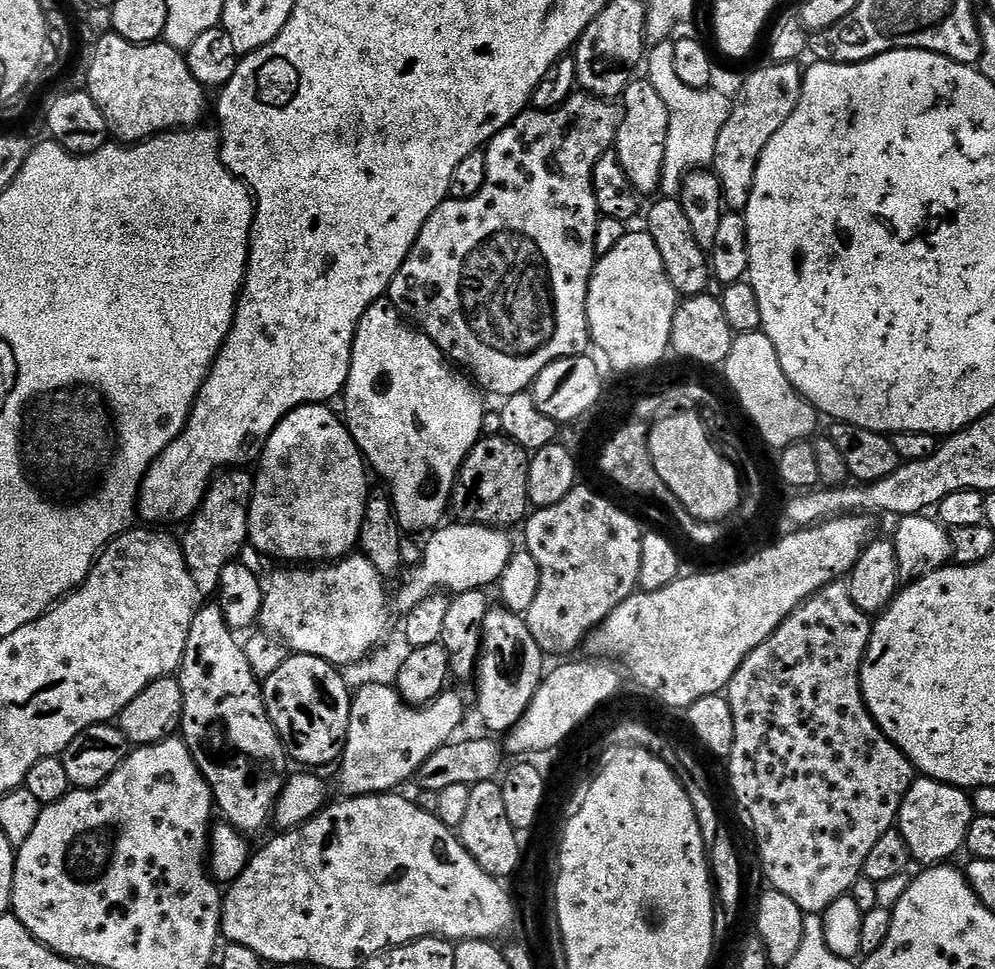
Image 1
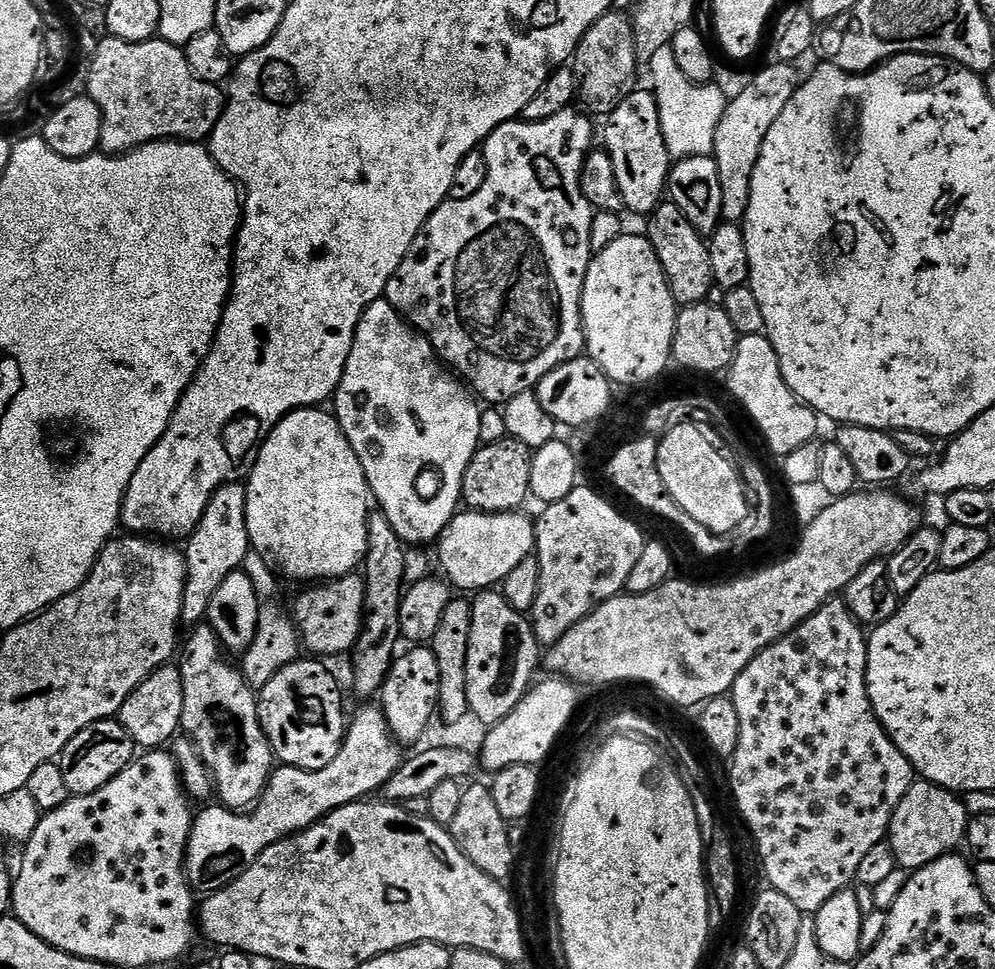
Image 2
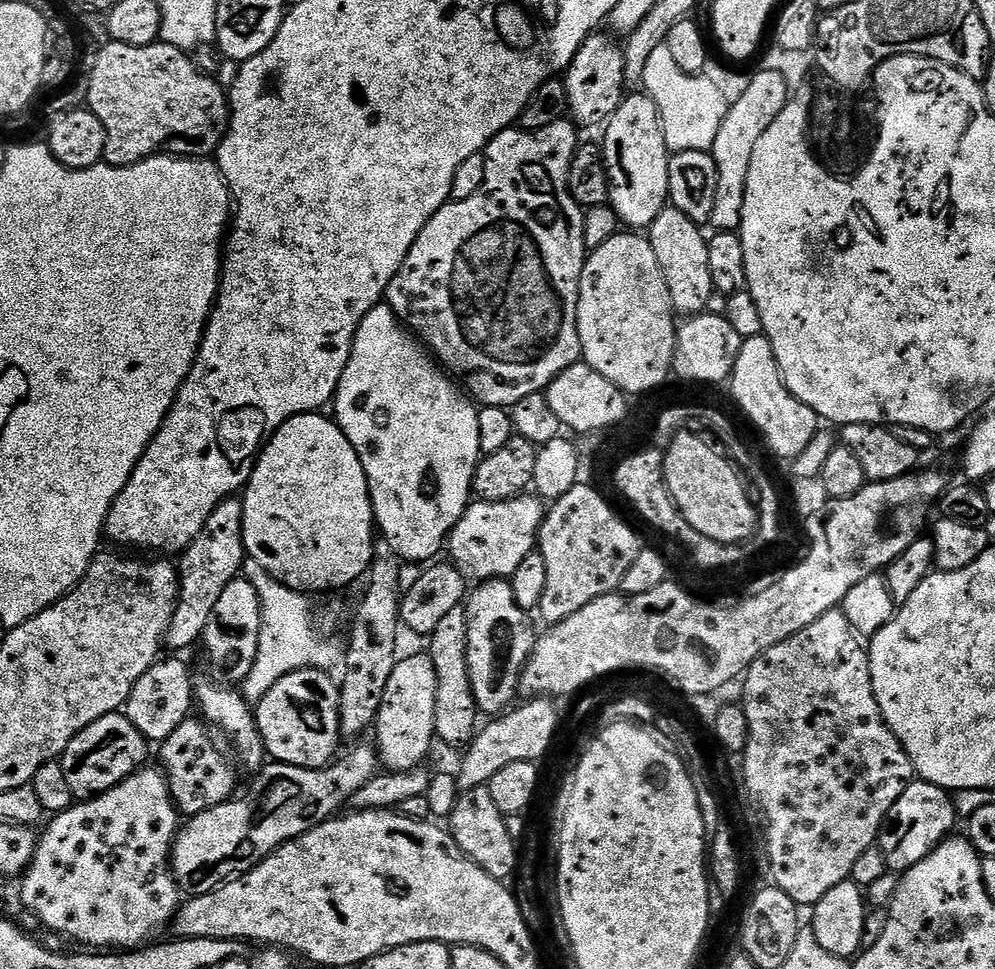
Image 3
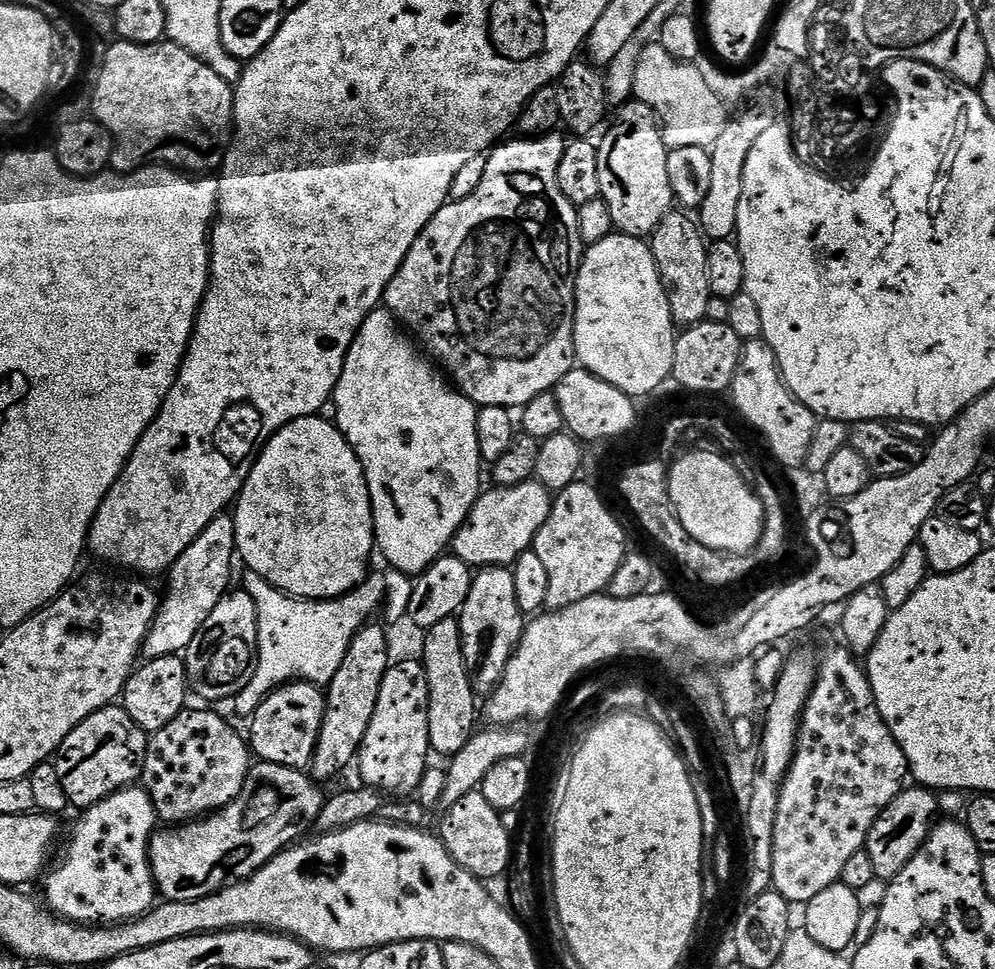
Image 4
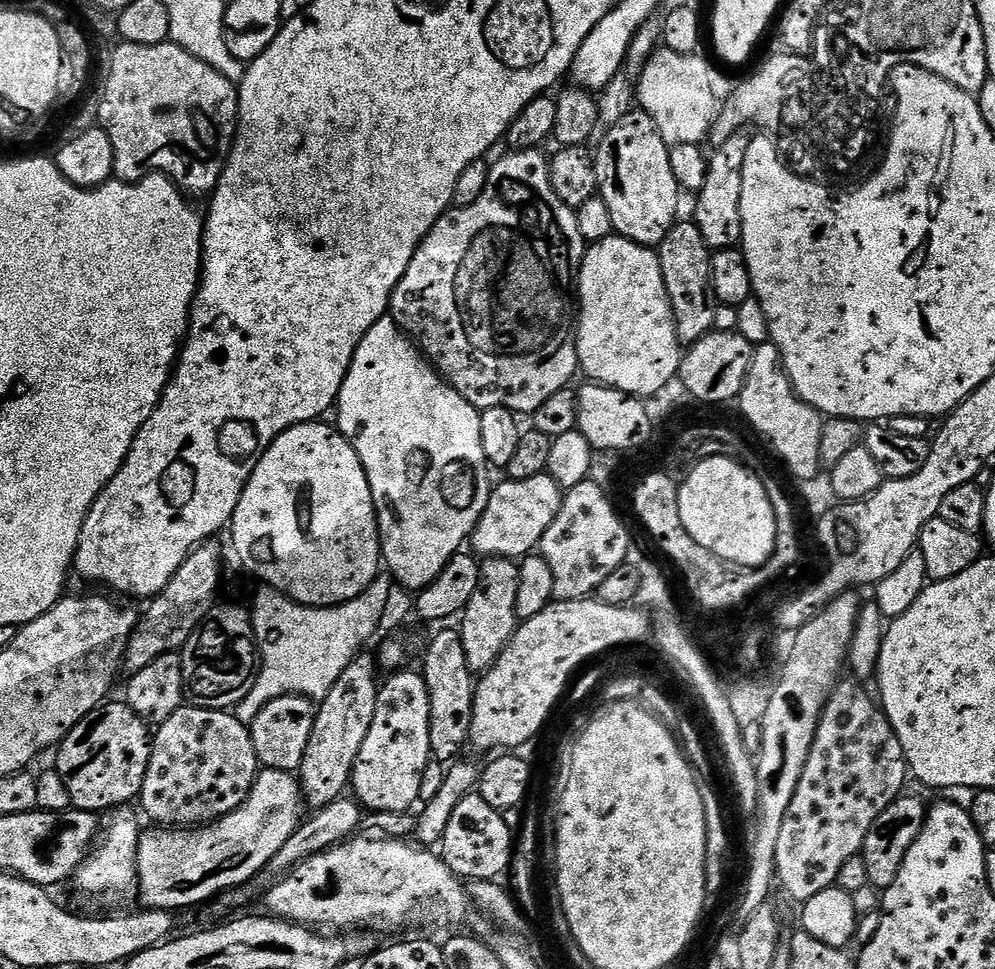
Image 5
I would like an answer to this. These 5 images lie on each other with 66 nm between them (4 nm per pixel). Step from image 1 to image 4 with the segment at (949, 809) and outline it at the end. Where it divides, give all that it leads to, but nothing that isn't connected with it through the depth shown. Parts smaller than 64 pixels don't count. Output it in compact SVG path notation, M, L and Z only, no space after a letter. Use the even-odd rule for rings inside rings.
M908 786L905 787L904 791L896 795L894 802L890 802L890 806L886 806L886 810L882 810L878 814L878 818L868 835L866 845L866 850L874 862L876 879L890 882L908 865L910 858L914 858L914 854L918 854L918 850L926 843L929 832L932 831L938 820L939 804L936 801L936 795L937 793L930 788Z

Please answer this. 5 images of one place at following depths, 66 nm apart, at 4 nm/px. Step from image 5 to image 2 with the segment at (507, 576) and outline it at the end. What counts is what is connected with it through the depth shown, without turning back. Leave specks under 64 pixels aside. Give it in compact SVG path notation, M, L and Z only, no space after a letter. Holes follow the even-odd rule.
M485 590L471 601L471 606L470 646L466 646L468 710L484 726L491 726L502 722L533 687L536 667L542 664L542 646L536 640L531 619L509 606L503 591Z

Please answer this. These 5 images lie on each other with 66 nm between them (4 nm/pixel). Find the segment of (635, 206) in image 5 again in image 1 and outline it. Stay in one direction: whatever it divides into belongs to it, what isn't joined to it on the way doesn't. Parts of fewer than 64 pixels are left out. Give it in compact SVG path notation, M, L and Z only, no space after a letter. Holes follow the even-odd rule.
M647 78L633 79L632 83L624 91L622 103L624 103L624 112L622 108L622 115L619 117L616 126L616 142L614 145L616 157L618 162L622 162L622 170L626 170L626 178L630 178L630 182L636 187L637 192L647 194L647 192L653 191L655 193L660 187L664 159L666 158L668 107L666 102L662 102L662 94L658 94L658 90L654 90L654 86Z

